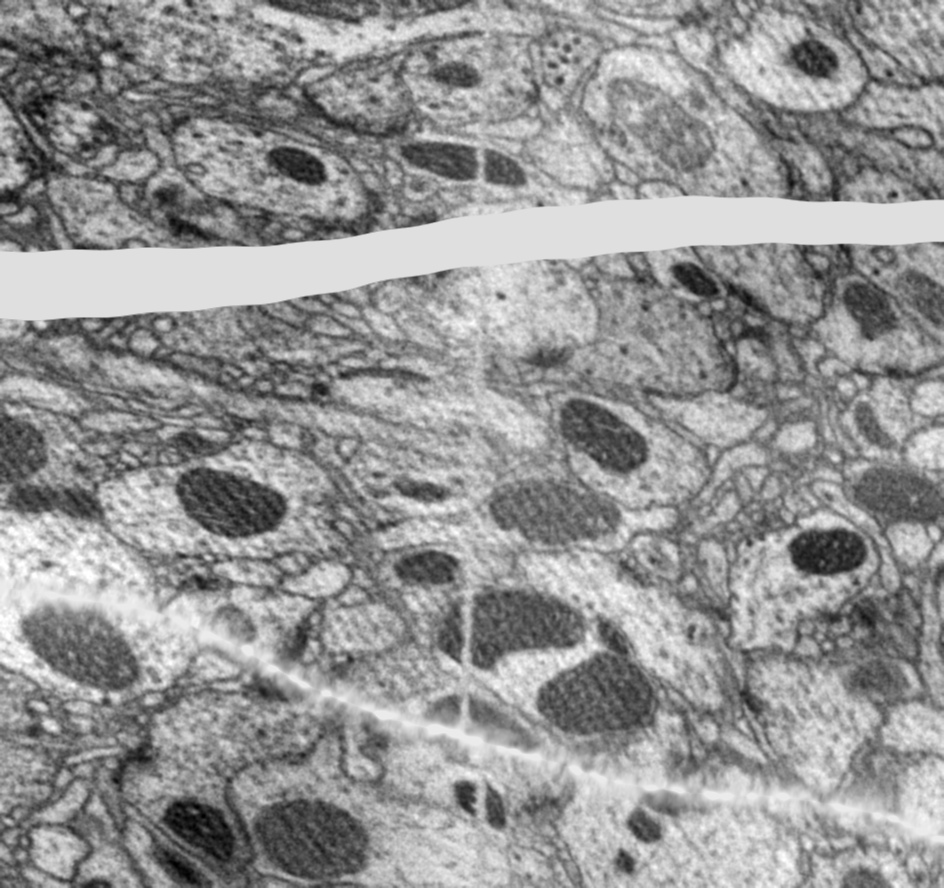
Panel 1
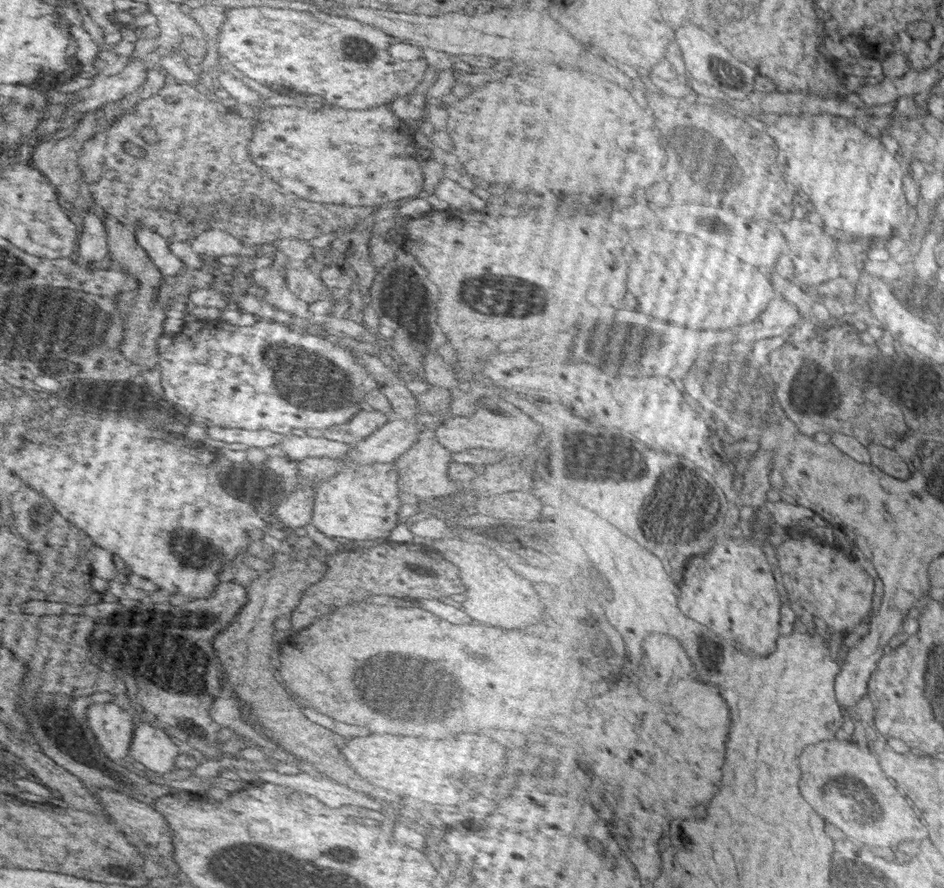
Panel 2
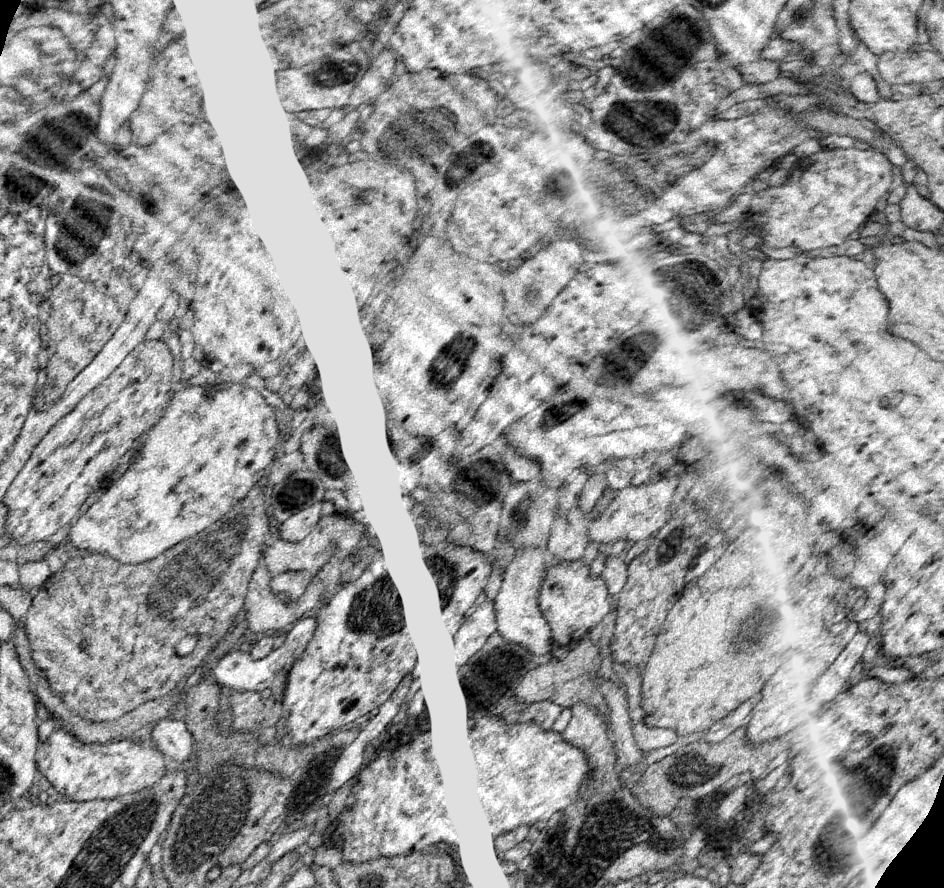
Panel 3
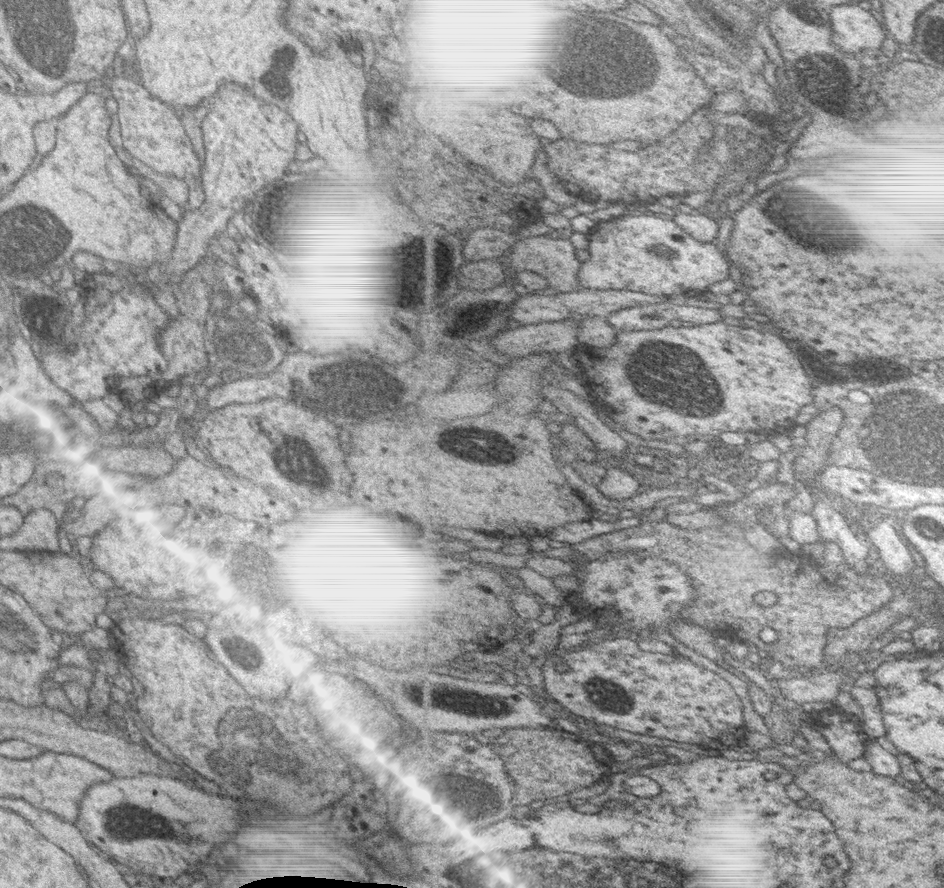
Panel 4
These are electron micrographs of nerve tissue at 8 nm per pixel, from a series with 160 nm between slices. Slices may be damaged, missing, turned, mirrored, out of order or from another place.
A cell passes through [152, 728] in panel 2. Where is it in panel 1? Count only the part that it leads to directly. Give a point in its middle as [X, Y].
[55, 849]

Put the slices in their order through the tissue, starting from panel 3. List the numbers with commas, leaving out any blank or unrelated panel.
3, 2, 4, 1

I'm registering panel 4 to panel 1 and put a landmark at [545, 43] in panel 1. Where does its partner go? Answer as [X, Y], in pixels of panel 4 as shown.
[377, 827]

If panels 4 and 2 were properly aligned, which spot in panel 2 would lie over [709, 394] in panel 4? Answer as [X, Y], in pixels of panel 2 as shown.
[271, 357]

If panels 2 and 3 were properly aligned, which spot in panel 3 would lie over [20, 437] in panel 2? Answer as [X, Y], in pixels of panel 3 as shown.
[304, 879]

